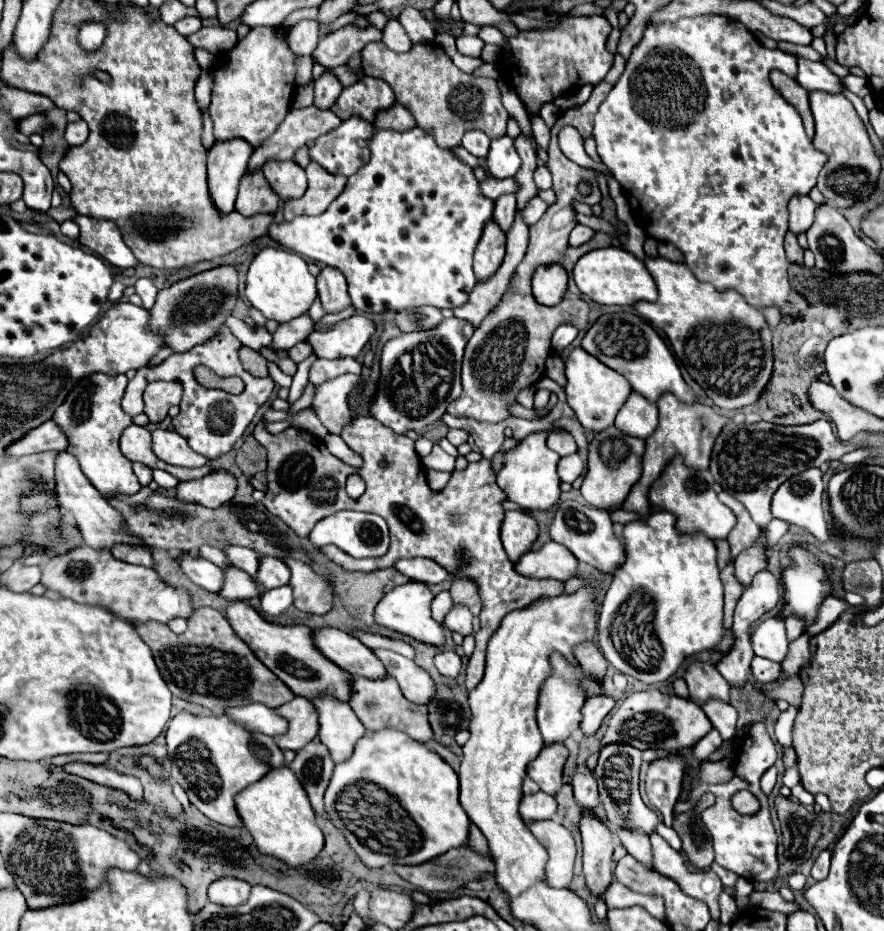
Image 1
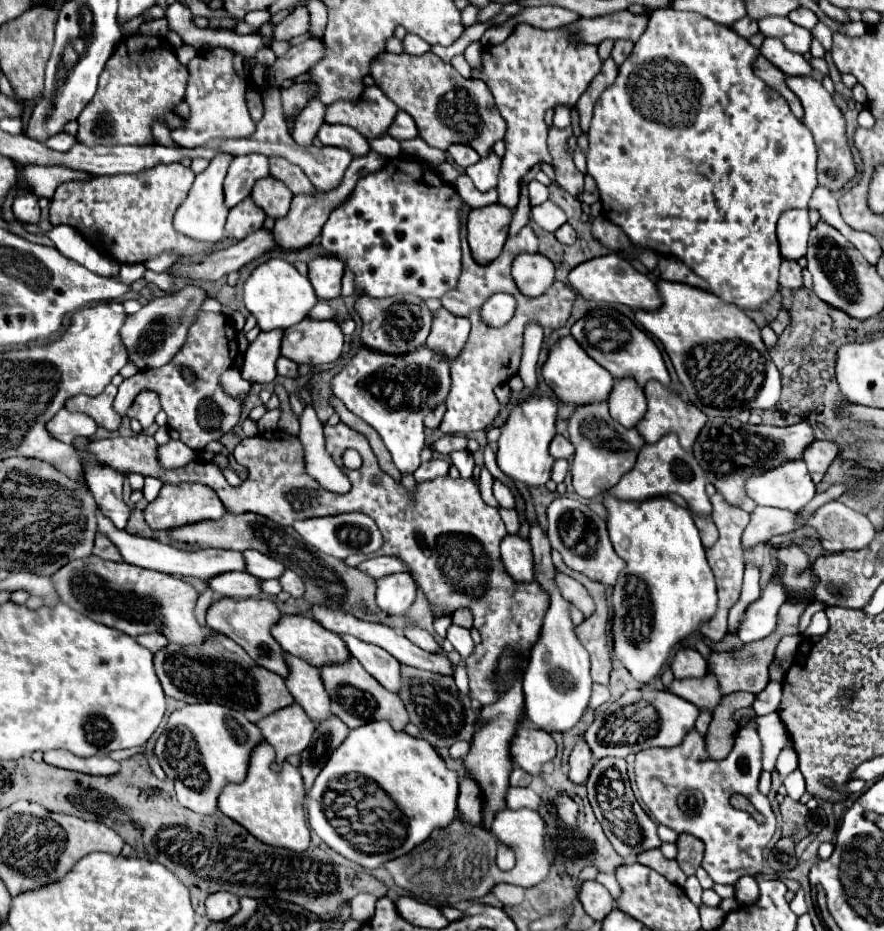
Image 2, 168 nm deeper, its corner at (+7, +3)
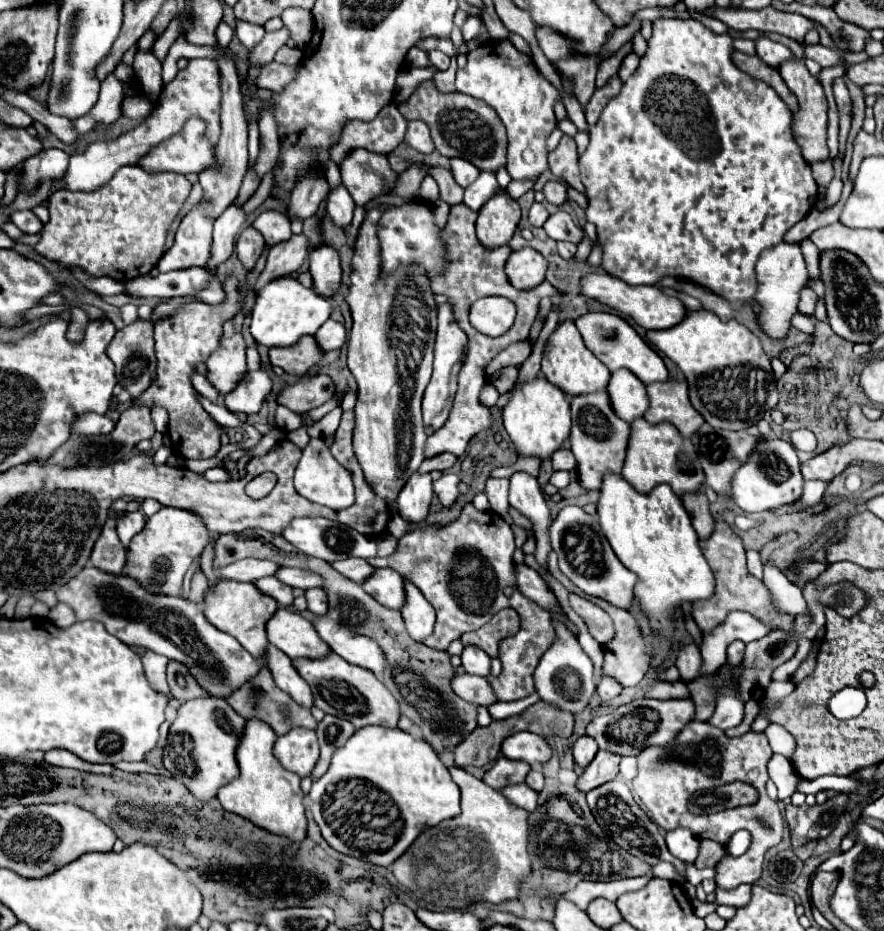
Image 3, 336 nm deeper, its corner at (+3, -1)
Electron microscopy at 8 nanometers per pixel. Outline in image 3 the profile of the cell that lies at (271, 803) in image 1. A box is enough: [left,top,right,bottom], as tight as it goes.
[217,719,307,841]

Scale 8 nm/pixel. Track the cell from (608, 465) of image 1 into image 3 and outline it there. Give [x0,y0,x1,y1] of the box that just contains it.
[569,391,631,489]

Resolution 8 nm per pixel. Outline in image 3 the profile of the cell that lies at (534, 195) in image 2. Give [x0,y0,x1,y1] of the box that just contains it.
[529,203,549,227]

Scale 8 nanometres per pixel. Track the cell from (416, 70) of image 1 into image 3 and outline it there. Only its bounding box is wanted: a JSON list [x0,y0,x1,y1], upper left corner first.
[399,81,507,173]

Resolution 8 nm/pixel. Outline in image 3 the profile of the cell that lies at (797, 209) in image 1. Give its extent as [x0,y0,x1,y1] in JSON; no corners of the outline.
[755,243,807,339]

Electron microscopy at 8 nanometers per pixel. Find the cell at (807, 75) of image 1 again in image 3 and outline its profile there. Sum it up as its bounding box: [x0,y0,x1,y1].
[755,35,795,67]

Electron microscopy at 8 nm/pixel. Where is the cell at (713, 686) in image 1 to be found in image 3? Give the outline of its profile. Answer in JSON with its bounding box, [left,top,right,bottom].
[677,643,701,681]

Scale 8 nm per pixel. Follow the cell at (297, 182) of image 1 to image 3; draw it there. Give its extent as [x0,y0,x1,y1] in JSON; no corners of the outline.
[253,211,293,249]

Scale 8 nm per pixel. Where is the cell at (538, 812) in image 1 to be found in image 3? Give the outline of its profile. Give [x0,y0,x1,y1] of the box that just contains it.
[501,783,537,811]

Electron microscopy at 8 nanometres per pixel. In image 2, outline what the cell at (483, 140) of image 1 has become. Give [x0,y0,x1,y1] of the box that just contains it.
[447,143,481,167]

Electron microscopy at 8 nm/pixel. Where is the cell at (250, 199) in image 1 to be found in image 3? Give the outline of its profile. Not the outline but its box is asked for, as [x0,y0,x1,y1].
[235,227,265,271]

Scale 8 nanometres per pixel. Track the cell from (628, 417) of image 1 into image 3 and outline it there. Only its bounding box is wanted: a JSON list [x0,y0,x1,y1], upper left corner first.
[607,369,649,423]

